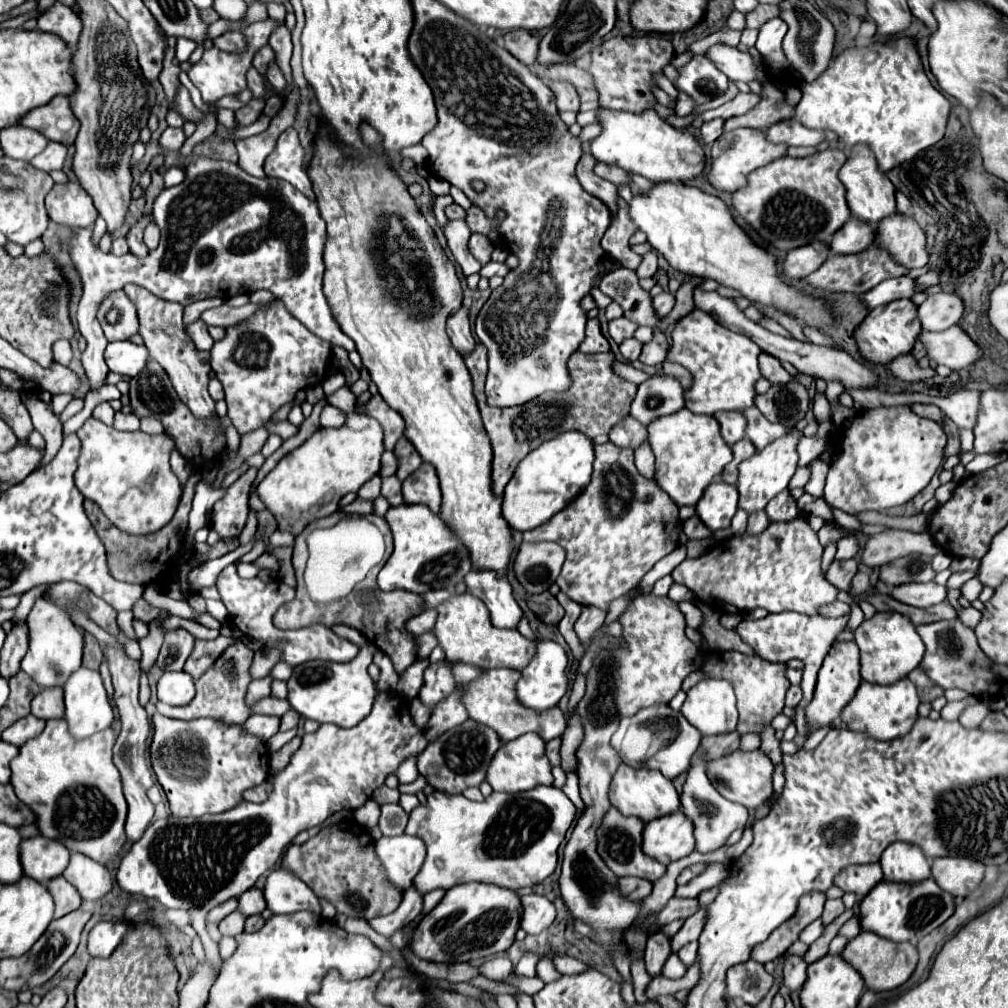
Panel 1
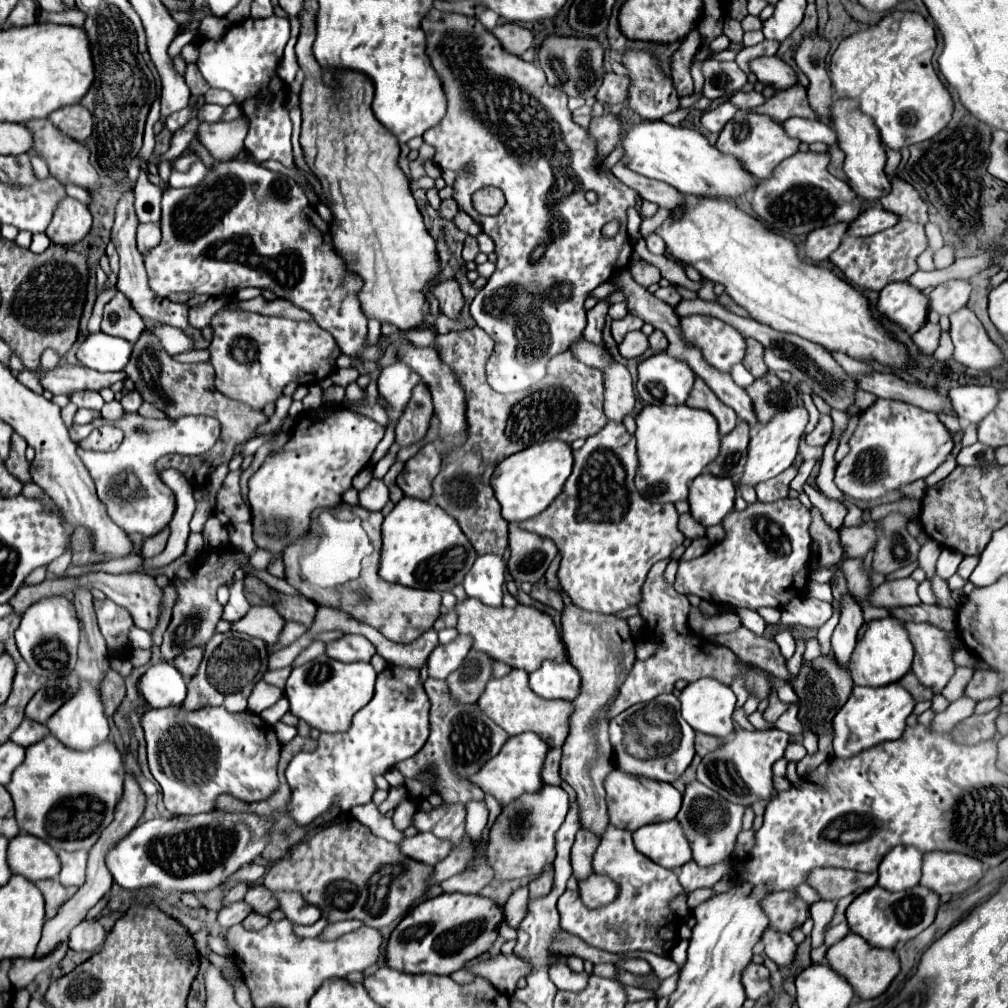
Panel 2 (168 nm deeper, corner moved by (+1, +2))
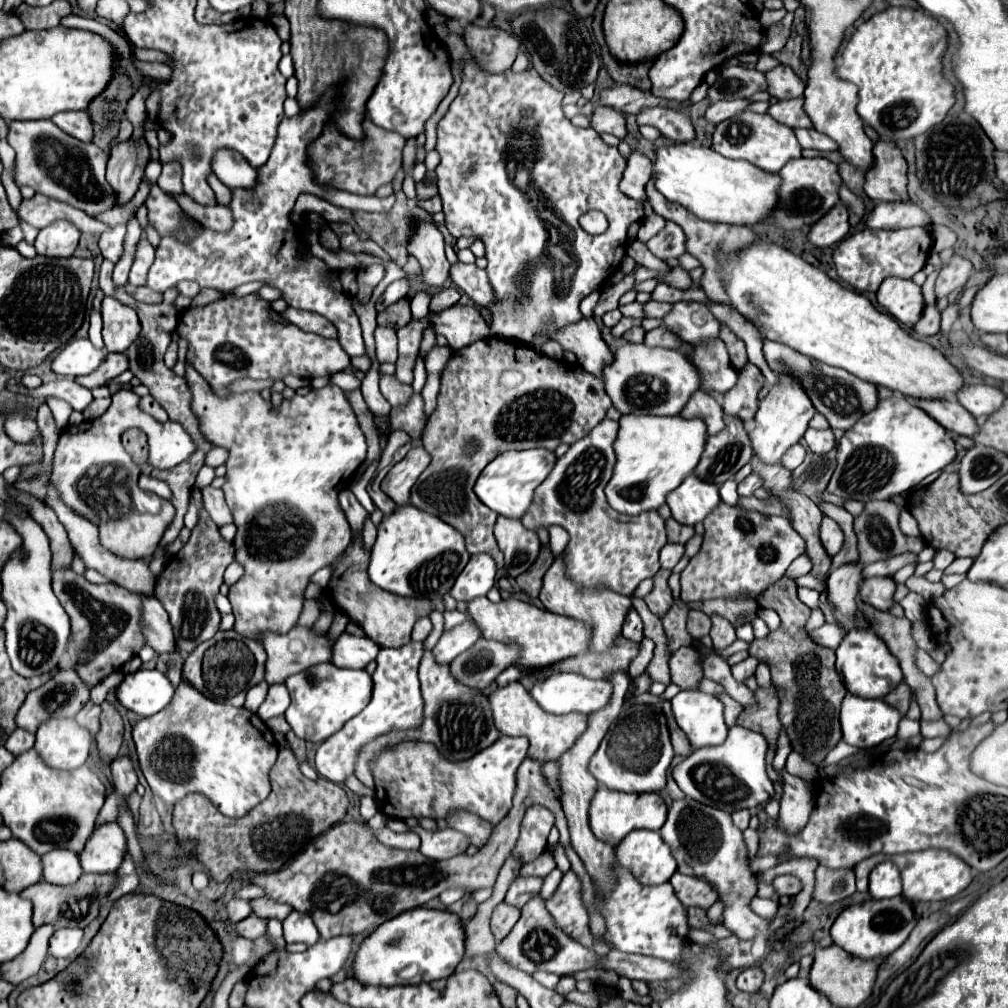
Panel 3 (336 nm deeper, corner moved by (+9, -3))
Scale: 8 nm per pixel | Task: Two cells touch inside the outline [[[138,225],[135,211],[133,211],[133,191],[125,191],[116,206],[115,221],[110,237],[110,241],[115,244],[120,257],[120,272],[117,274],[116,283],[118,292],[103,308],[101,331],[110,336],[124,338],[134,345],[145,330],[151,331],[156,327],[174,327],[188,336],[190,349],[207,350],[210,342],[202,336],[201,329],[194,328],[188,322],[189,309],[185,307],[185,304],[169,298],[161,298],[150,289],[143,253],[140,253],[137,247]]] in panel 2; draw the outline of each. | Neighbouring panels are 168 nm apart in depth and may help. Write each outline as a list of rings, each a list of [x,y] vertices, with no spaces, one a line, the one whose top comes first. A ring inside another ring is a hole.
[[[125,191],[116,206],[115,221],[110,237],[110,241],[115,244],[120,257],[120,272],[117,274],[116,288],[130,300],[132,307],[136,310],[137,315],[140,315],[148,330],[151,331],[156,327],[174,327],[188,336],[190,349],[207,350],[210,347],[210,342],[202,336],[201,329],[194,328],[188,322],[189,309],[185,307],[185,304],[172,301],[169,298],[161,298],[150,289],[143,253],[140,253],[137,247],[138,225],[135,211],[133,211],[133,191]]]
[[[116,292],[103,308],[101,331],[110,336],[124,338],[134,345],[145,330],[148,330],[140,315],[122,292]]]

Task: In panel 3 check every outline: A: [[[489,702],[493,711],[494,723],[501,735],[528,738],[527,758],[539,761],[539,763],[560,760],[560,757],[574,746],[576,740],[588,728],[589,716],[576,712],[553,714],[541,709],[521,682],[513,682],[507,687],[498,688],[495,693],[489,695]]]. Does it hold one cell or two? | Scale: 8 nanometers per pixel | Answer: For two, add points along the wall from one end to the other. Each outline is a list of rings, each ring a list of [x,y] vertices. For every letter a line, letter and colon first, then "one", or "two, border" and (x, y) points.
A: one

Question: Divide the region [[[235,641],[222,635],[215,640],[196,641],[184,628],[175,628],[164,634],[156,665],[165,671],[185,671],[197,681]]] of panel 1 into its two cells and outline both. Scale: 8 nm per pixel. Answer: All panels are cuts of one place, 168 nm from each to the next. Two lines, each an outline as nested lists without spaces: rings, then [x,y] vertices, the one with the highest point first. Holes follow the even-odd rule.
[[[175,628],[164,634],[164,644],[159,651],[156,665],[165,671],[183,671],[184,664],[196,640],[184,628]]]
[[[222,635],[215,640],[197,640],[184,664],[183,671],[191,675],[193,681],[197,681],[235,641],[235,638],[223,637]]]

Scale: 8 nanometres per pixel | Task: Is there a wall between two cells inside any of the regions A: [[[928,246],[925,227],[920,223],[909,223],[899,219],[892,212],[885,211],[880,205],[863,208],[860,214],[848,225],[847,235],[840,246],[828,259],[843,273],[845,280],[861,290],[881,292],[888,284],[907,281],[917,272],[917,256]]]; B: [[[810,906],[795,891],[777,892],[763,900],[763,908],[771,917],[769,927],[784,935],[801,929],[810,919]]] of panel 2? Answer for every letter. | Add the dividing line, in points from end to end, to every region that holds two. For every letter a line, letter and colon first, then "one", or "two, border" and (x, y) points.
A: two, border (899, 219), (894, 225), (869, 236), (847, 235)
B: one

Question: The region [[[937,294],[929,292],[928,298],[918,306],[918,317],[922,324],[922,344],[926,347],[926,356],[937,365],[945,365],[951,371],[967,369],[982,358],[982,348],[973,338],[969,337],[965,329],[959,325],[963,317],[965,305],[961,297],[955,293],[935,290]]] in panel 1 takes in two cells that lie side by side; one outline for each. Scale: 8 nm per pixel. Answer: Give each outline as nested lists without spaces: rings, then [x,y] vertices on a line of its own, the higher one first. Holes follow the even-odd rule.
[[[935,290],[929,292],[928,298],[918,306],[918,317],[922,331],[942,332],[953,324],[958,324],[963,317],[965,305],[955,293]]]
[[[959,323],[942,332],[924,331],[921,338],[926,347],[926,356],[951,371],[967,369],[982,358],[981,346],[969,337]]]

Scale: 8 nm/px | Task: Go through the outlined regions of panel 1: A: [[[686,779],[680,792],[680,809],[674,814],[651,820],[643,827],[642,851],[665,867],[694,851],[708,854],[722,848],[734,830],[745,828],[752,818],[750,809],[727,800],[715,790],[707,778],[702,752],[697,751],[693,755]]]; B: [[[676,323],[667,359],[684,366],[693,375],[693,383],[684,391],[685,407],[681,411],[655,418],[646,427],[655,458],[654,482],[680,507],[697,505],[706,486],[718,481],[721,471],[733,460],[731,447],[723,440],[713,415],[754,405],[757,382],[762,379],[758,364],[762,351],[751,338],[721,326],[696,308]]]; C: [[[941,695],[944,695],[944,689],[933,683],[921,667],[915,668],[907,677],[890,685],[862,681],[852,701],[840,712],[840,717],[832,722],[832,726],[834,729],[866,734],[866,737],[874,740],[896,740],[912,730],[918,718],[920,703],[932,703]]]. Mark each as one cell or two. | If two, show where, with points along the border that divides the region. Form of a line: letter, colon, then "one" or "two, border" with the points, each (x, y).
A: two, border (680, 809), (693, 826), (696, 850)
B: two, border (685, 407), (694, 413), (709, 413), (712, 415)
C: two, border (905, 677), (915, 687), (920, 702)

